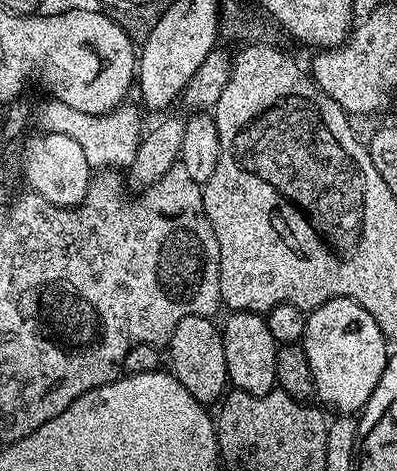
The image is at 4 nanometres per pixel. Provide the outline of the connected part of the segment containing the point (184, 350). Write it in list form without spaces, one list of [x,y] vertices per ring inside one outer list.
[[[203,315],[183,317],[183,321],[175,325],[167,344],[168,370],[177,378],[179,385],[183,385],[183,389],[195,397],[195,401],[206,405],[216,404],[230,386],[227,357],[223,357],[221,327],[213,322],[212,318]]]

